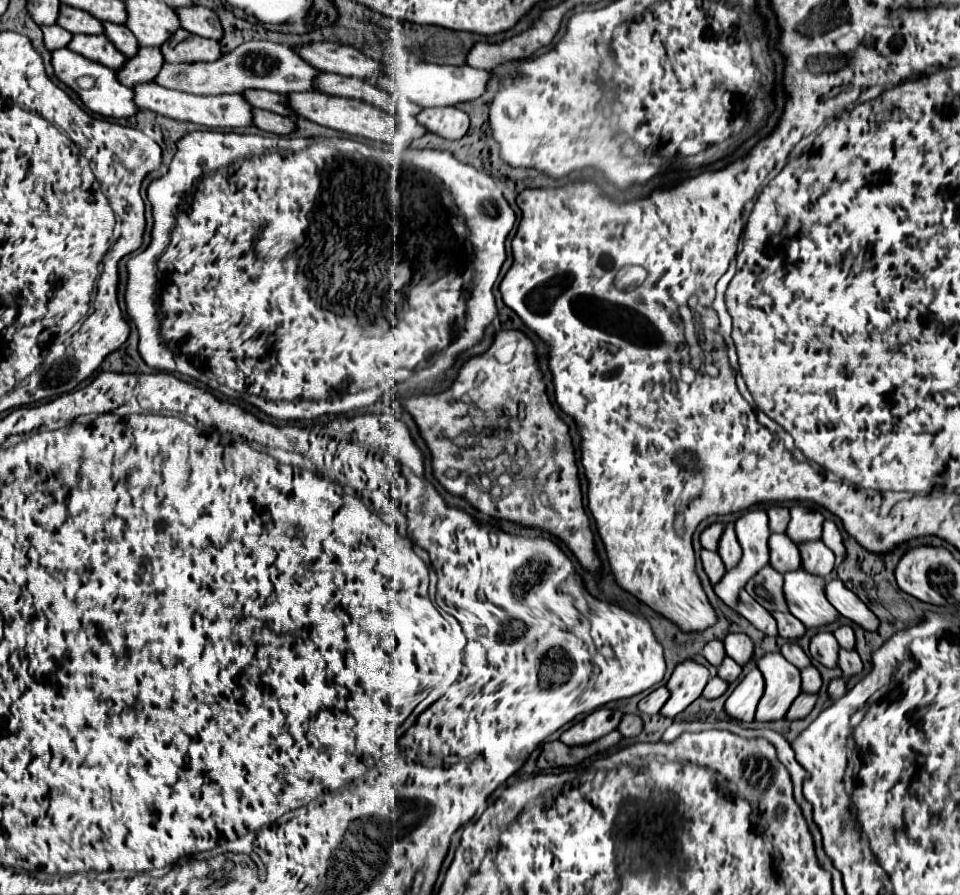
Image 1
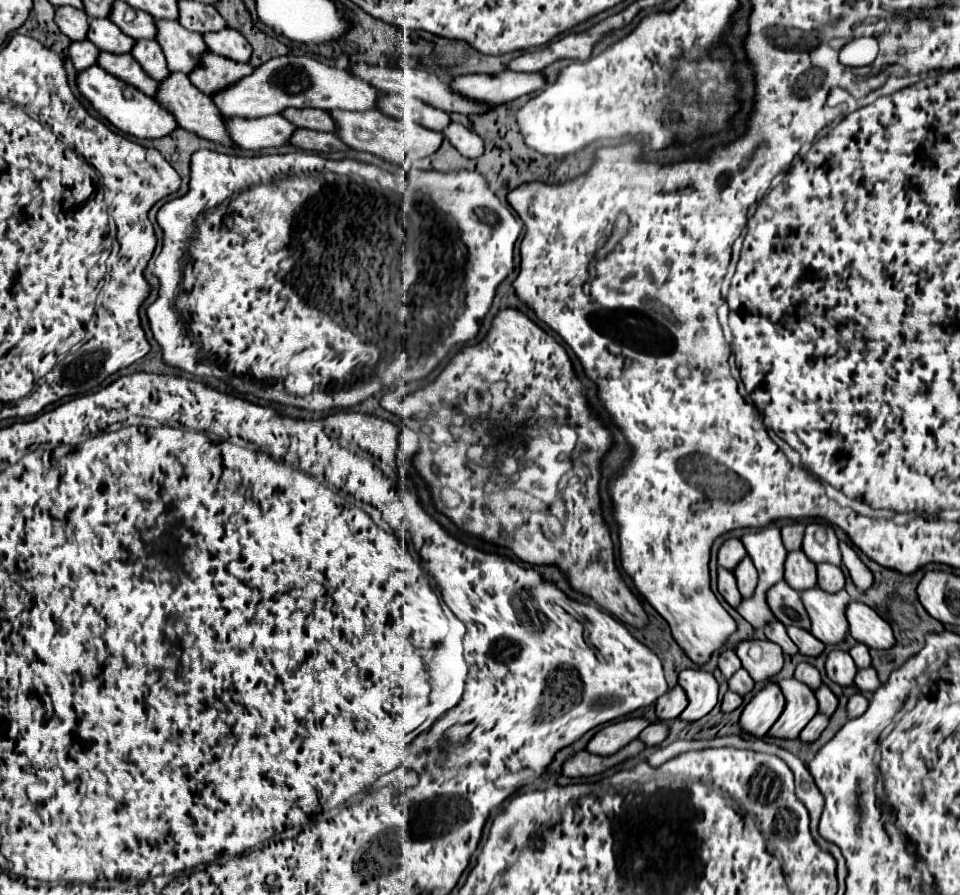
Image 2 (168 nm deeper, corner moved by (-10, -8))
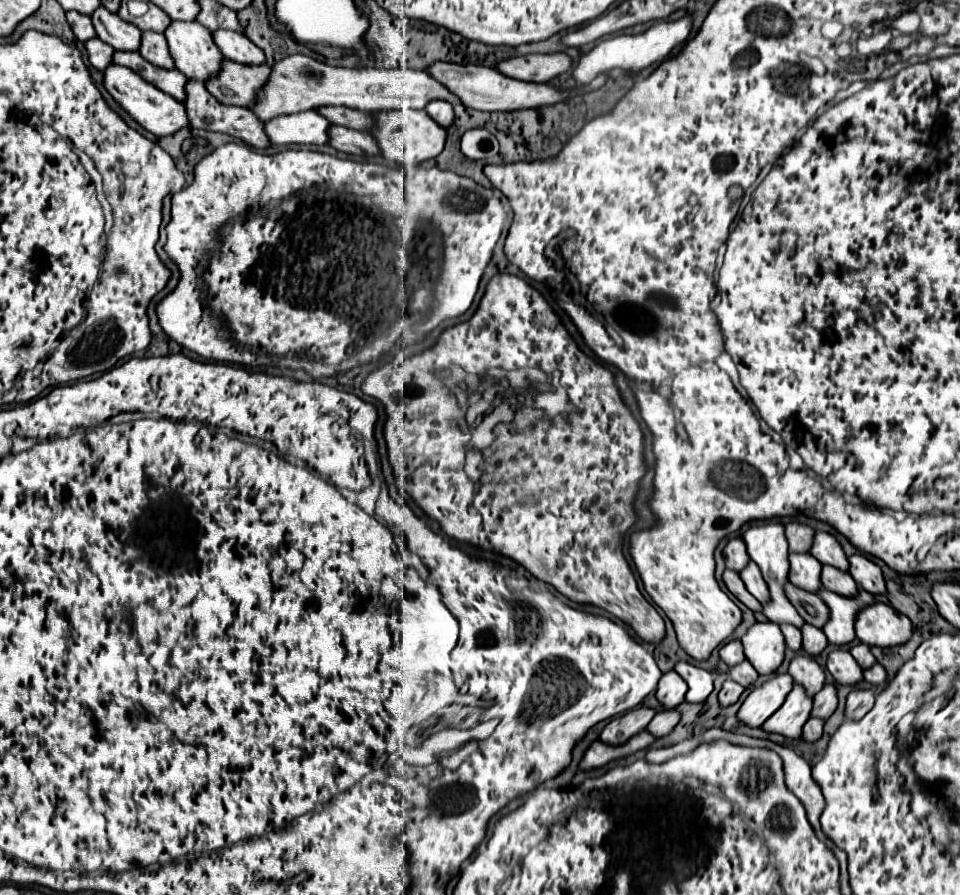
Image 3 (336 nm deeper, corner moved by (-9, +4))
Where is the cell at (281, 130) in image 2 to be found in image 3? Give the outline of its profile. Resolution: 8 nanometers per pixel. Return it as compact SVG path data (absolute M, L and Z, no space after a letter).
M306 111L306 113L292 113L286 117L274 117L274 121L264 121L264 131L268 135L268 139L274 145L324 145L328 141L328 131L330 121L324 119L322 115L318 115L316 111Z

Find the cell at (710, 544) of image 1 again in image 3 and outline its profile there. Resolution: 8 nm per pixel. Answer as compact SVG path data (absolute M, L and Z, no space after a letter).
M734 537L728 541L728 545L724 547L724 559L726 559L726 567L732 571L742 571L746 567L750 557L748 557L746 545L740 537Z

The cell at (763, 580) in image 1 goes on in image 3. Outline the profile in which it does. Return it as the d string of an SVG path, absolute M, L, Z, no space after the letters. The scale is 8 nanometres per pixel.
M788 581L788 585L784 585L784 593L786 593L786 597L790 597L790 603L798 609L800 617L804 617L806 623L810 623L814 627L822 627L826 623L828 609L826 609L824 601L820 597L816 597L816 593L798 589L790 581Z

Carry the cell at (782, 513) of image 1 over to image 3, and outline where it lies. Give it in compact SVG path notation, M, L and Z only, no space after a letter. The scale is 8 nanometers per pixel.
M792 521L786 525L786 539L790 543L790 551L808 553L812 539L814 539L814 529L808 525L802 525L798 521Z

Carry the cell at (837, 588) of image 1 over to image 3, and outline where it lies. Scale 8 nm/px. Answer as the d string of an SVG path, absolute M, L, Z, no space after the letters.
M878 601L858 611L854 627L856 627L856 637L870 647L900 645L906 643L908 637L912 635L910 619Z

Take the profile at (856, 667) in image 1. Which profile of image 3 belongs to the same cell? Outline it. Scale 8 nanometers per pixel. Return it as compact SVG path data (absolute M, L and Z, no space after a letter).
M876 663L876 665L872 665L870 669L864 671L864 679L872 685L882 685L886 681L886 671L882 669L882 665Z

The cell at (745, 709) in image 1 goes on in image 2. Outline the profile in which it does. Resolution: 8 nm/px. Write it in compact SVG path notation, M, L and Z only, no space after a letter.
M769 683L745 705L743 715L741 715L741 727L743 731L755 737L763 737L779 719L783 709L785 709L785 697L779 685Z

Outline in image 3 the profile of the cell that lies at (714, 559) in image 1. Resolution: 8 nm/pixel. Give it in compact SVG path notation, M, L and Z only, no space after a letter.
M726 569L724 575L722 575L722 579L724 579L728 591L730 591L738 601L742 601L742 603L744 603L748 609L752 609L752 611L760 611L760 603L746 591L746 587L744 587L744 583L742 583L742 579L740 579L740 575L738 575L736 571Z

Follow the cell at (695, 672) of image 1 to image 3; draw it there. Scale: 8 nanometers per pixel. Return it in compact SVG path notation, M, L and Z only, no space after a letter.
M686 661L676 663L674 671L688 683L686 701L690 701L690 703L702 703L714 691L714 677L712 677L710 671L700 669L696 665L690 665Z

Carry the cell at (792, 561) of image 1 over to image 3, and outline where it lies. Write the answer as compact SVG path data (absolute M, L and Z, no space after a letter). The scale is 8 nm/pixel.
M790 553L790 583L804 591L816 593L820 589L822 563L810 553Z

